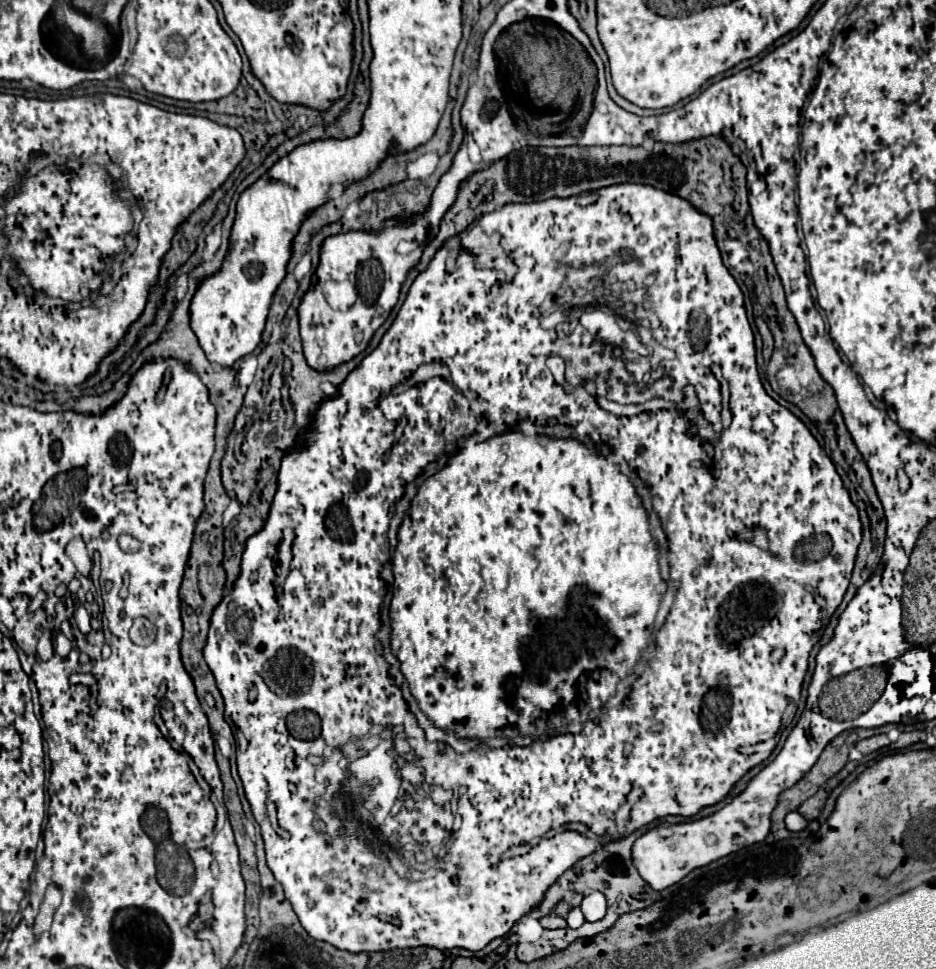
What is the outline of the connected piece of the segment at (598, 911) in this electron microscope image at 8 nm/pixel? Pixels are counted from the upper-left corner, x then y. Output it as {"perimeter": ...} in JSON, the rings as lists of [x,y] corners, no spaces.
{"perimeter":[[[594,892],[582,900],[580,908],[588,922],[598,922],[606,916],[606,898],[602,892]]]}

